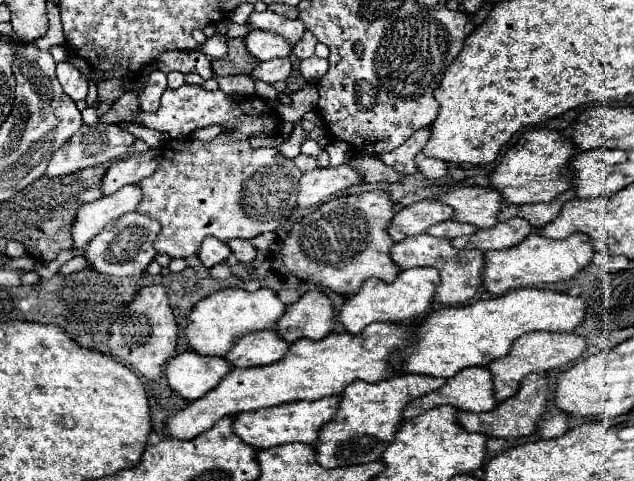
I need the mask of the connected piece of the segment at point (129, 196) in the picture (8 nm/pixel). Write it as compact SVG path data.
M124 186L112 196L98 198L78 208L76 222L72 222L72 228L70 228L74 246L80 248L88 244L106 224L118 220L126 212L132 212L138 206L138 202L140 202L140 188Z

